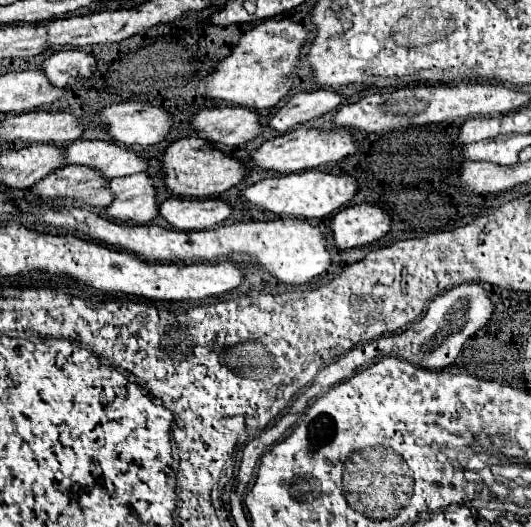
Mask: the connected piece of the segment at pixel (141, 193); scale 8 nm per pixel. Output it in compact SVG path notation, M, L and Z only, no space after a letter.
M148 173L116 177L108 181L114 201L104 207L104 213L120 223L148 223L158 215L154 185Z

